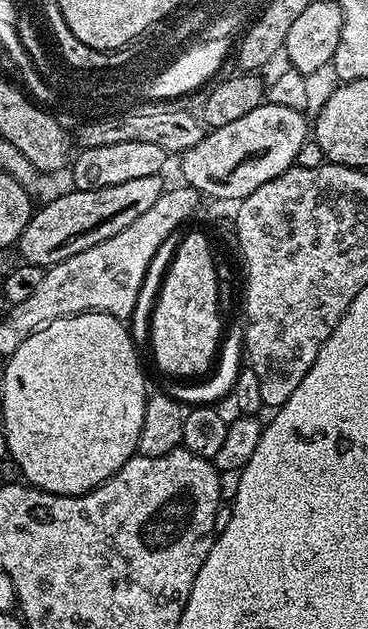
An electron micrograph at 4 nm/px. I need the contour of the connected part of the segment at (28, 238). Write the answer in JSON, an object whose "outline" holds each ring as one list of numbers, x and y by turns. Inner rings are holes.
{"outline":[[159,174,122,181,122,185,110,185,106,189,68,189,65,195,50,200,41,211,40,208,33,210,32,219,20,235,19,258,47,269,66,261,66,257,74,257,74,253,82,253,82,249,90,249,90,245,98,245,98,241,106,241,106,237,114,237,114,233,122,233,126,225,142,217,142,213,162,197,166,190,164,178]]}

